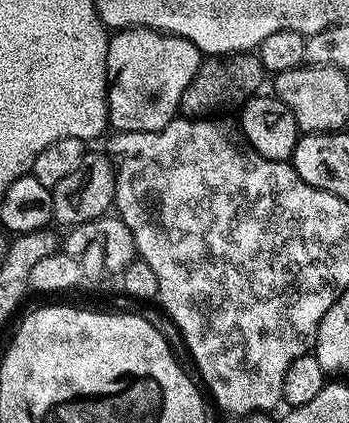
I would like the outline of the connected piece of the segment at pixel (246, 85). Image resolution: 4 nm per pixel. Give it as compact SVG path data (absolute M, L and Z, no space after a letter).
M256 52L206 56L199 71L195 71L195 79L191 79L191 83L187 83L187 91L183 91L180 116L185 119L209 119L214 115L221 115L217 113L240 110L249 98L262 92L261 84L265 80L267 81L267 74Z

